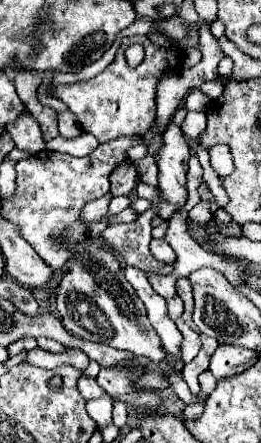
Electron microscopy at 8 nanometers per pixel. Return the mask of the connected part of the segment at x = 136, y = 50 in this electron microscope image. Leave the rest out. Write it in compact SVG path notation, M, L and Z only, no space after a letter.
M139 44L128 47L125 51L125 57L131 68L138 66L144 58L144 48Z

